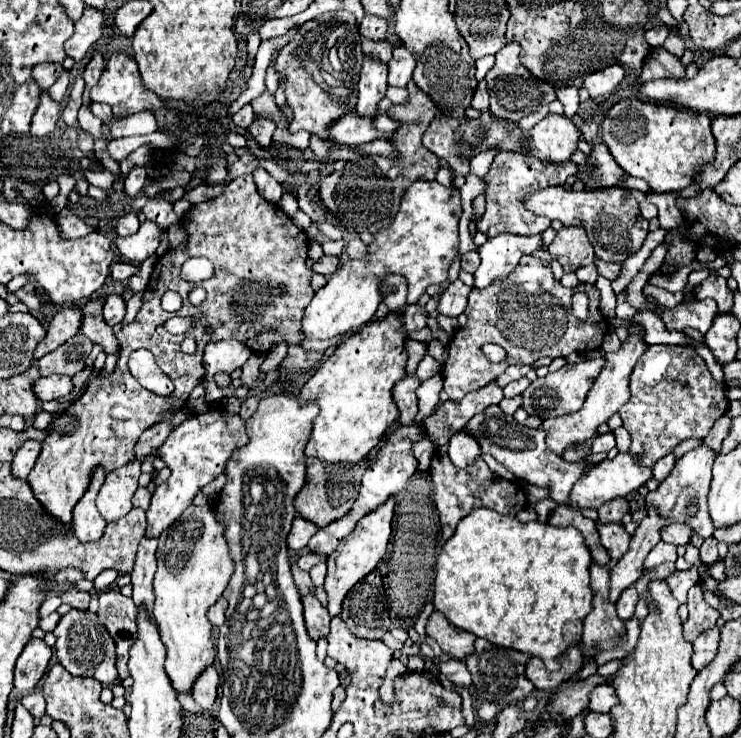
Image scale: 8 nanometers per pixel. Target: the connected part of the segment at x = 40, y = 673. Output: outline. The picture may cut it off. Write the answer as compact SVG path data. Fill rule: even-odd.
M30 639L16 661L14 687L20 693L32 691L38 685L38 681L44 677L50 657L52 657L52 649L42 639Z

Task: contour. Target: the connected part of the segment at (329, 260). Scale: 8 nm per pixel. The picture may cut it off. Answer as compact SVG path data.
M322 257L320 261L316 261L314 265L312 265L312 271L314 273L320 273L320 275L324 275L324 277L330 277L336 269L338 269L338 265L340 265L340 259L338 257Z

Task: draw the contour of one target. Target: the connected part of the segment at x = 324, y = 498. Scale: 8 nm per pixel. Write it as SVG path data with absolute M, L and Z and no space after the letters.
M374 449L368 455L368 459L364 459L362 463L356 463L356 465L348 465L348 463L326 465L326 463L320 463L320 459L306 459L306 485L298 491L298 495L294 499L294 507L296 507L298 515L306 521L312 521L316 527L324 527L324 525L340 519L344 513L348 513L360 491L360 479L364 475L364 471L372 465L376 451L378 449Z

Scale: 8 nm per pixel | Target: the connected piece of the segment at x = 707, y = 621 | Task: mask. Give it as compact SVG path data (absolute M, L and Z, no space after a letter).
M694 585L690 591L688 591L688 619L684 623L684 637L686 641L694 641L700 633L712 629L718 621L718 611L714 611L702 597L702 589L700 585Z

